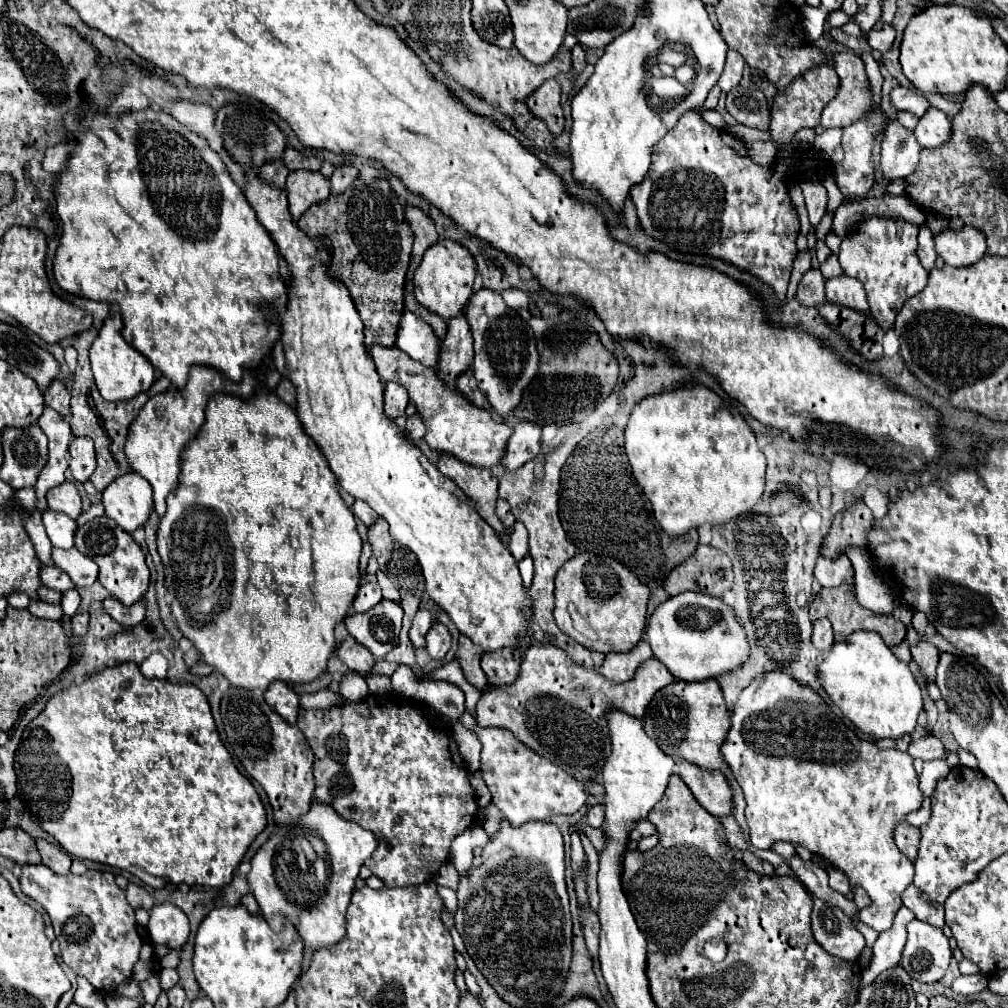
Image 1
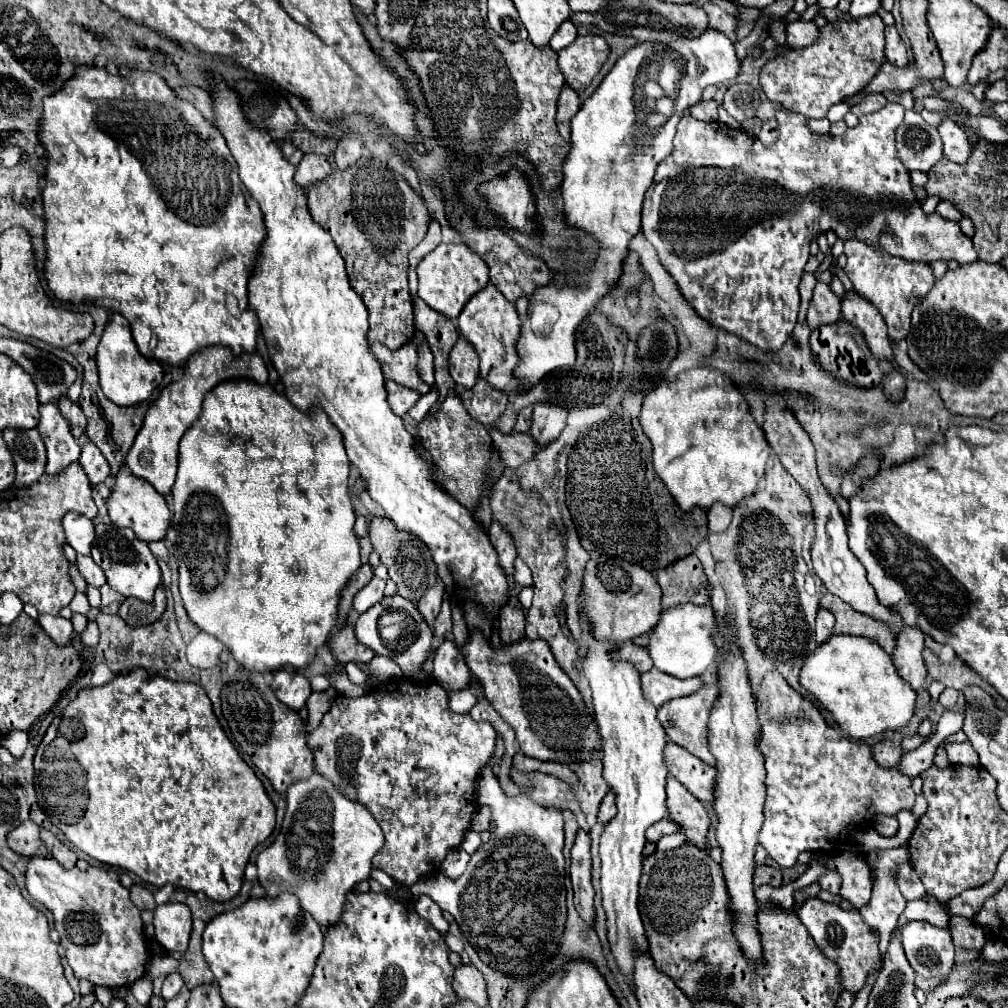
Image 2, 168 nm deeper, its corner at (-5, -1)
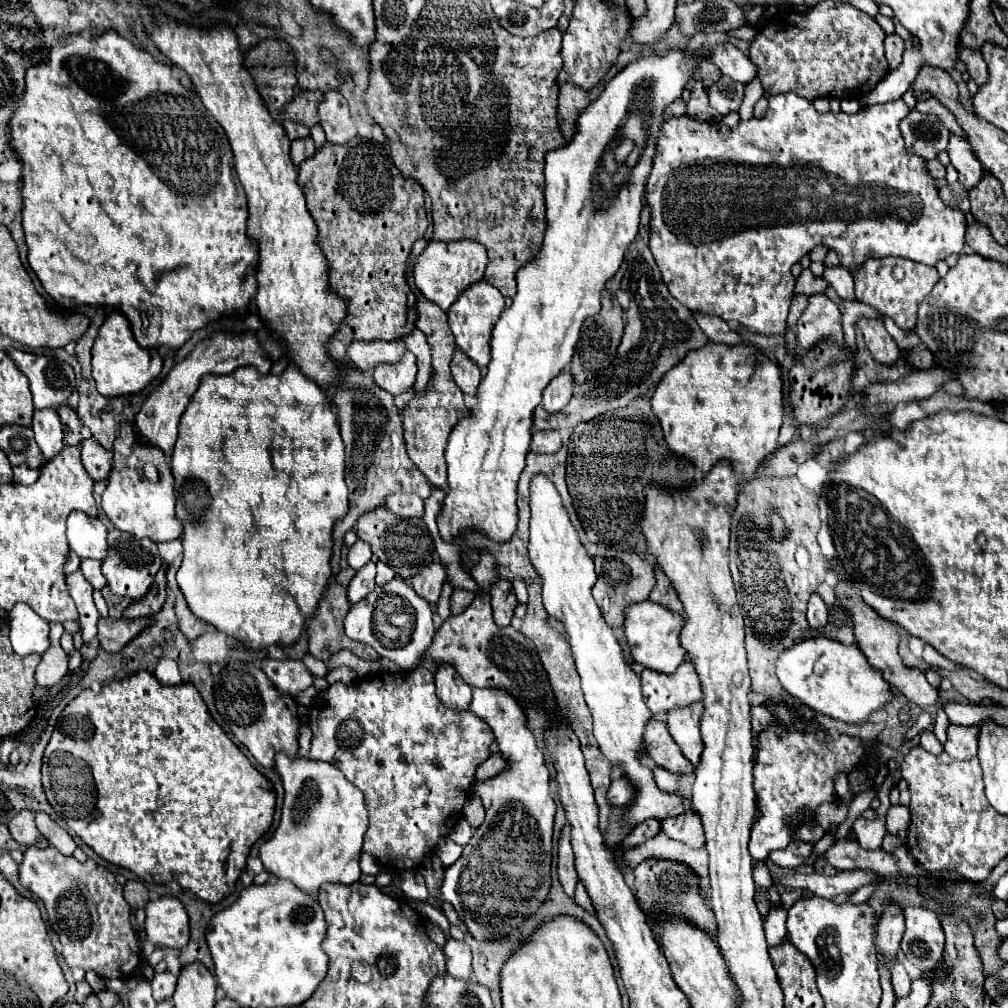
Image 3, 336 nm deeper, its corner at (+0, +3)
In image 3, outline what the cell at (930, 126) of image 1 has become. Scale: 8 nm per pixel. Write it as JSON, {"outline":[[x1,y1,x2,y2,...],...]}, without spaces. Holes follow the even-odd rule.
{"outline":[[951,135,947,153,951,157,951,163,955,165,955,169,959,171,959,183,965,189,971,189,979,183,979,179,983,177,983,167,981,163,975,159,975,155,969,151,969,145,961,139]]}

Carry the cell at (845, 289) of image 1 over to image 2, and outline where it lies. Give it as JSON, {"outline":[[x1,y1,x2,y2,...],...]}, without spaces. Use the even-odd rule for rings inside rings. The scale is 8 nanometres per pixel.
{"outline":[[858,291,844,293,842,317,864,333,872,355,876,355,878,359,882,359,882,357,892,359,892,347,890,347,890,339,886,333,886,323,882,319,880,311,876,307,872,307,872,303,868,303]]}

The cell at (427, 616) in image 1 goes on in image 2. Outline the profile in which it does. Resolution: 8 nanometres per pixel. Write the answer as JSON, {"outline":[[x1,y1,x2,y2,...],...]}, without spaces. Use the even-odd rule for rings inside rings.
{"outline":[[438,583,438,585,434,585,432,589,428,589,426,595,424,595,424,597,420,599,420,603,418,603,418,611,422,613,422,617,424,617,424,621,428,623,428,627,434,625,434,619,436,619,436,615,438,615,438,611,440,611,442,595,444,595,444,585]]}

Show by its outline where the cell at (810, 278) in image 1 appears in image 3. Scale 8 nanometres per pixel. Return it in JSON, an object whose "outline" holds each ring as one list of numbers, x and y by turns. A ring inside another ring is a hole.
{"outline":[[819,293,809,297,807,309,797,321,797,339,805,351,807,347,813,347,813,343,819,343,819,339,835,339,835,343,845,343,841,311,827,295]]}

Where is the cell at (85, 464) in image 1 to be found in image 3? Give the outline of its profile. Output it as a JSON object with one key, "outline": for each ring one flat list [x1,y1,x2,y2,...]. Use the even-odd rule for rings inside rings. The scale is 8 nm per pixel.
{"outline":[[93,437,85,439,81,443,81,463,85,465,87,473,95,481,105,481,111,473,111,451,103,449,101,443]]}

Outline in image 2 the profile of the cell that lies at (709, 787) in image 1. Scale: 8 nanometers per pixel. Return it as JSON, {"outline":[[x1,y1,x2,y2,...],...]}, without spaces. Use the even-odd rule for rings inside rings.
{"outline":[[670,741,664,749,664,759,670,775,674,775,706,807,712,807,714,787,716,787,716,769]]}

